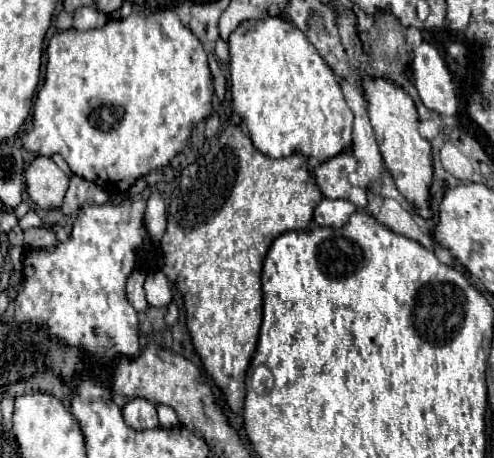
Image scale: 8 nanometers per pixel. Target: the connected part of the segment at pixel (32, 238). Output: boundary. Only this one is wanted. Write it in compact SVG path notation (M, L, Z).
M39 227L39 229L29 229L25 231L25 239L23 239L23 245L29 247L29 249L53 249L57 245L57 237L55 233Z

